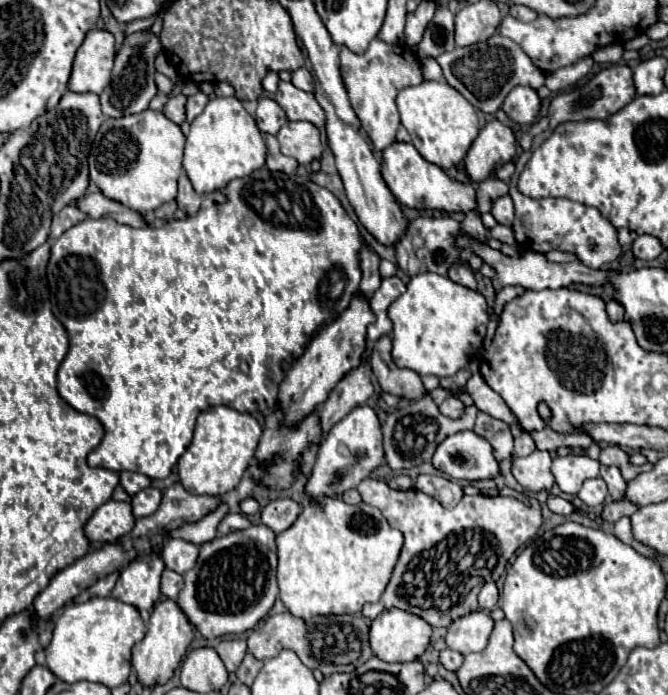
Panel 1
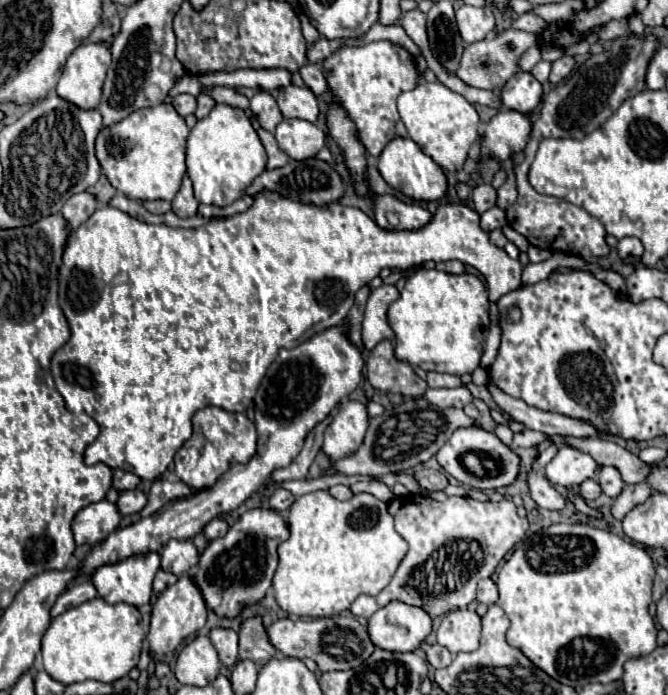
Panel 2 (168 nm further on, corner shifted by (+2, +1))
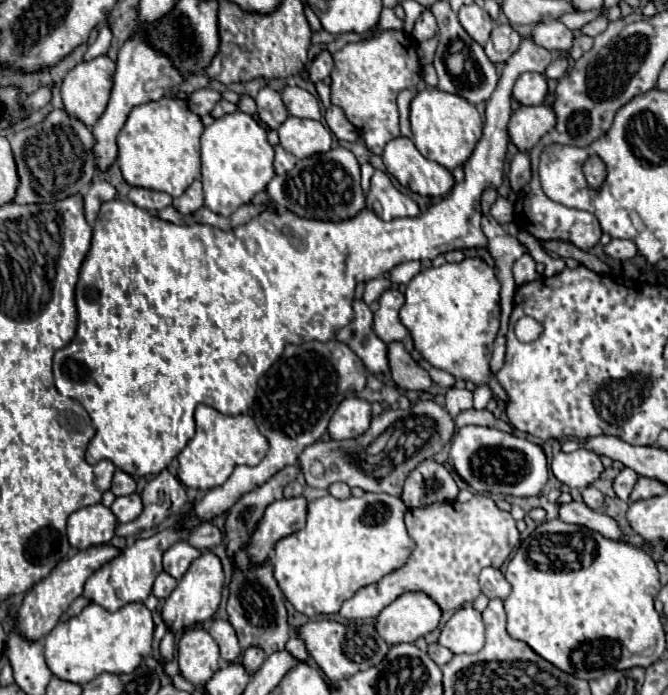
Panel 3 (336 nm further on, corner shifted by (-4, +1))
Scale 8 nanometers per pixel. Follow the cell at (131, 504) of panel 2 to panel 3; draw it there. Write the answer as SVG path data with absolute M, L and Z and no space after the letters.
M139 494L119 496L119 498L115 498L115 502L111 504L111 512L115 514L117 522L121 522L121 524L135 520L135 516L139 516L141 510L143 510L143 504L141 504L141 496L139 496Z

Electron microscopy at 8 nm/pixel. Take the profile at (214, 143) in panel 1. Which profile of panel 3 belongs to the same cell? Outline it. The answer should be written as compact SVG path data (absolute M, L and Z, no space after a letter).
M235 112L215 120L201 136L201 166L205 206L221 216L231 216L239 206L249 204L253 196L267 188L275 176L273 146L267 142L267 130L249 114Z

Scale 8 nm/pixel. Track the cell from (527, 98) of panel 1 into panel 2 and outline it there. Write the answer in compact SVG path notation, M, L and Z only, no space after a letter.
M519 72L503 86L501 100L505 108L529 114L541 102L541 84L529 72Z

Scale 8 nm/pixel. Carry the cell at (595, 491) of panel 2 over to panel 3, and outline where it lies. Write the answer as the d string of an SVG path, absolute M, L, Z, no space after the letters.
M587 486L583 492L583 502L591 508L591 510L599 510L603 506L603 494L595 488L595 486Z

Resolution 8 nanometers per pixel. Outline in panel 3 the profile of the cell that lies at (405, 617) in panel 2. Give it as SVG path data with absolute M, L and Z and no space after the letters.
M405 592L397 596L377 616L377 632L389 644L415 642L437 628L441 608L425 592Z

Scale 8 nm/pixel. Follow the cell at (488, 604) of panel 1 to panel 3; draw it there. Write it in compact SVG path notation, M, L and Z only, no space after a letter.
M483 568L479 574L479 584L481 584L481 592L487 598L501 598L505 600L511 594L511 584L505 580L505 576L501 574L499 568Z

